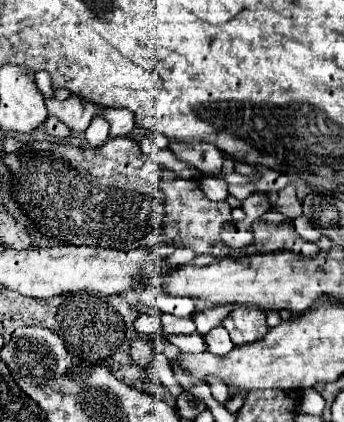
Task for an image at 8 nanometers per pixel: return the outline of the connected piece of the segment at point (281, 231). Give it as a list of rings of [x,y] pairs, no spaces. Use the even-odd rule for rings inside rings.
[[[291,220],[281,222],[277,226],[267,224],[267,222],[259,222],[257,226],[257,238],[255,244],[257,252],[277,252],[277,250],[289,250],[289,252],[297,252],[301,256],[311,256],[319,252],[317,244],[305,242],[293,228]]]

